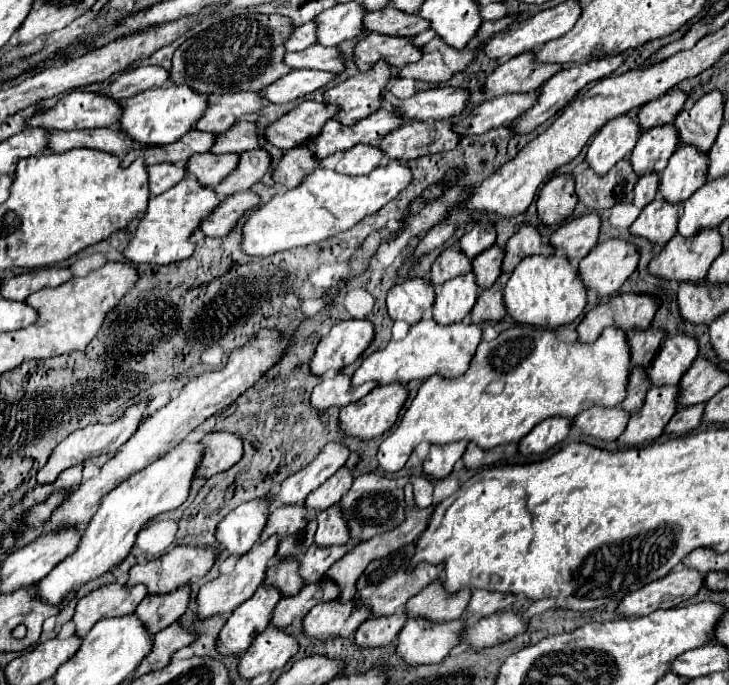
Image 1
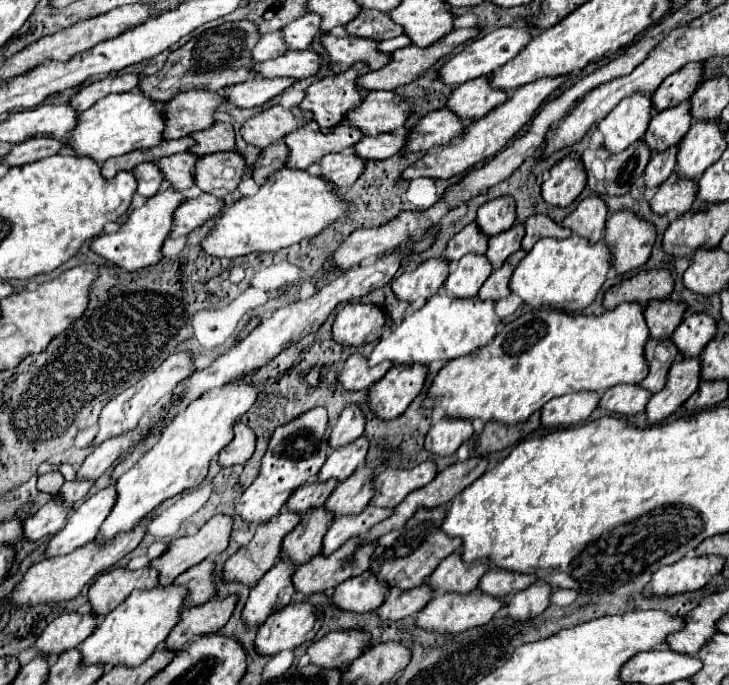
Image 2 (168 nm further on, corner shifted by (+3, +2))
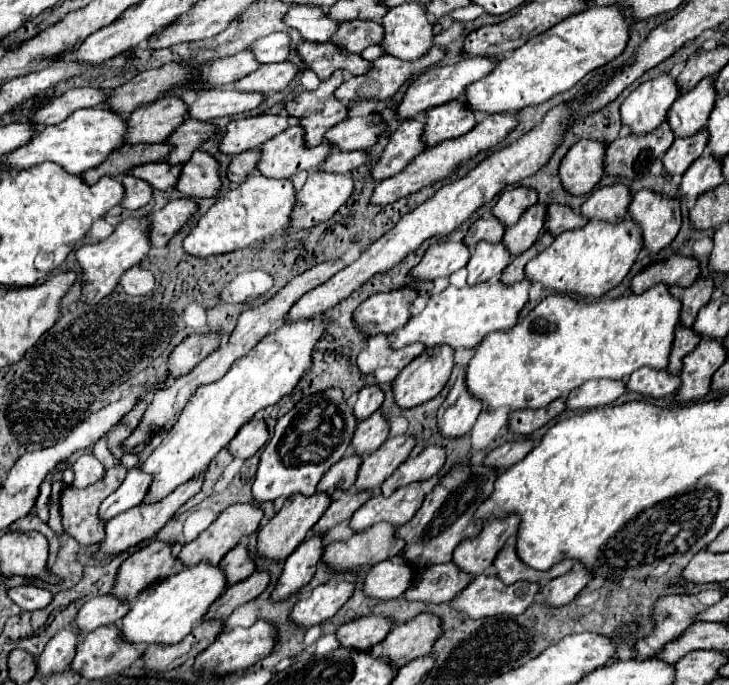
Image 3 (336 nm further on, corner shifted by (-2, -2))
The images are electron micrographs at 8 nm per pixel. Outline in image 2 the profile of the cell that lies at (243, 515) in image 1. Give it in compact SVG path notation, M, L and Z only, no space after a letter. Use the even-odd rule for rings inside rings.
M313 408L299 420L293 420L273 432L265 458L261 462L259 476L235 504L235 512L241 516L243 522L247 522L249 526L259 526L281 512L289 494L311 476L315 476L317 468L321 468L321 464L327 460L329 446L325 444L325 436L329 436L325 408Z

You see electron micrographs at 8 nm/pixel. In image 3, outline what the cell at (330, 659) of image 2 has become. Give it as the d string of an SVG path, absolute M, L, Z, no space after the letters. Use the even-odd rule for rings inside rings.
M360 616L338 628L340 646L354 650L368 650L382 642L392 630L392 620L388 616Z

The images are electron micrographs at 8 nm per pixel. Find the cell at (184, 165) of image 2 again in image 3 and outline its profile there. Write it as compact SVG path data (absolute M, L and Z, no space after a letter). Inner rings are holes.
M150 162L150 164L140 164L138 168L132 168L126 174L148 182L156 190L168 190L174 188L174 180L178 180L178 170L180 166L172 166L166 162Z

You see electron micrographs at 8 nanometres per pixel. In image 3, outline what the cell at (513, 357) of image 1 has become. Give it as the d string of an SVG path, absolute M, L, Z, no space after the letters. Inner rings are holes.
M654 284L642 294L600 300L584 300L570 294L550 294L520 324L504 332L490 332L478 344L466 370L468 390L478 396L488 410L506 404L514 410L544 408L556 398L566 398L574 388L592 378L624 380L642 366L666 368L680 308L682 302L668 292L666 284Z

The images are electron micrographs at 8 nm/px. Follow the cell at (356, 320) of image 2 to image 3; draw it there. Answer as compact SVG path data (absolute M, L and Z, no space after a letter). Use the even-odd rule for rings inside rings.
M410 286L374 294L356 308L354 322L370 336L380 332L380 328L392 334L410 319L410 310L416 298L418 292Z

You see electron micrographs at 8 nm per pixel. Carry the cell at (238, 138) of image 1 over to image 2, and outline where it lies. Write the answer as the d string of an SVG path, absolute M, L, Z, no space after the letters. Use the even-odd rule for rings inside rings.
M215 122L213 128L207 128L203 132L193 134L197 138L197 144L191 148L193 154L197 156L207 156L207 154L217 154L225 150L235 150L235 132L233 126L227 122Z

